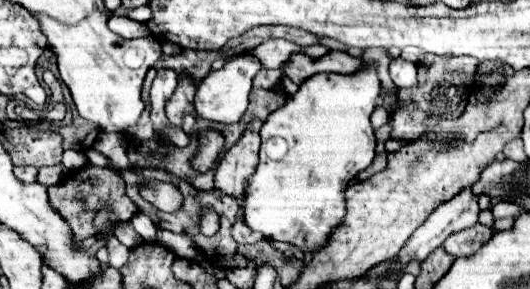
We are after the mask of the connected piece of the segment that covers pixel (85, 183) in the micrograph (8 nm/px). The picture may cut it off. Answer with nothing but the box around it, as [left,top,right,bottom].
[49,165,139,243]

